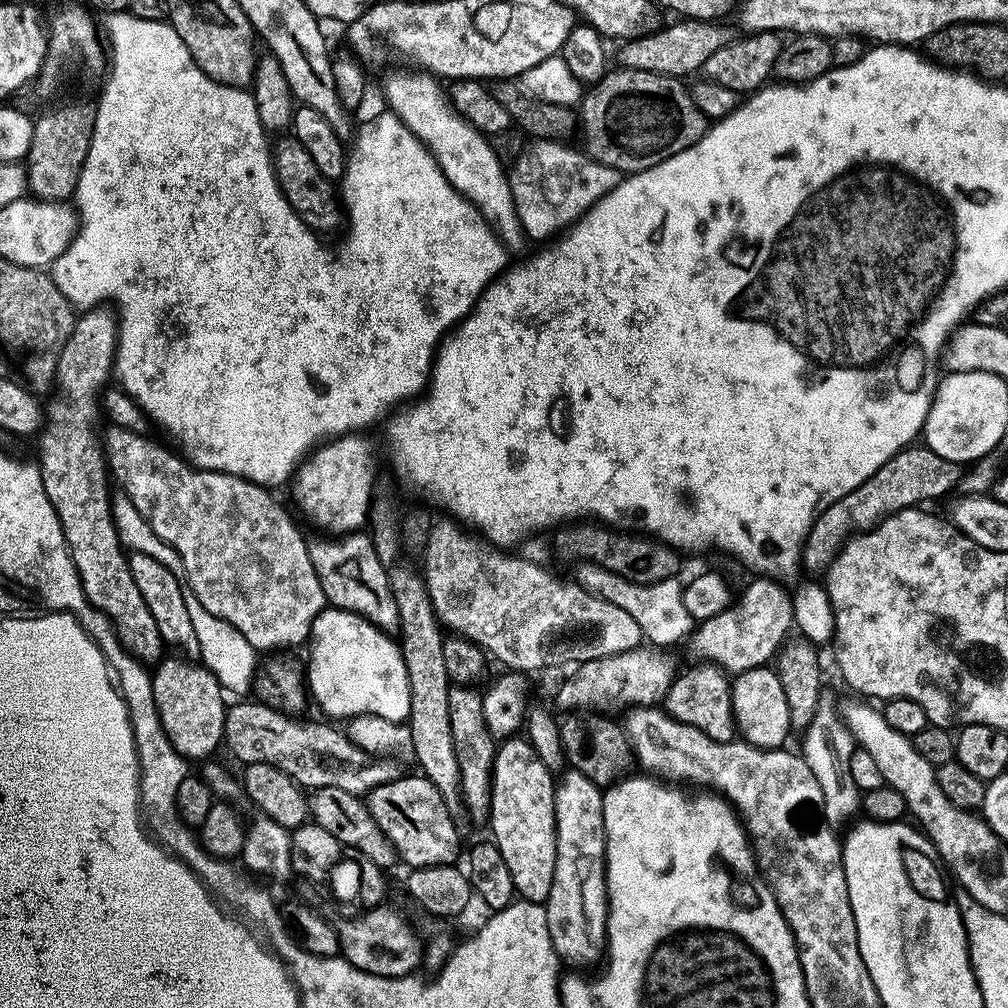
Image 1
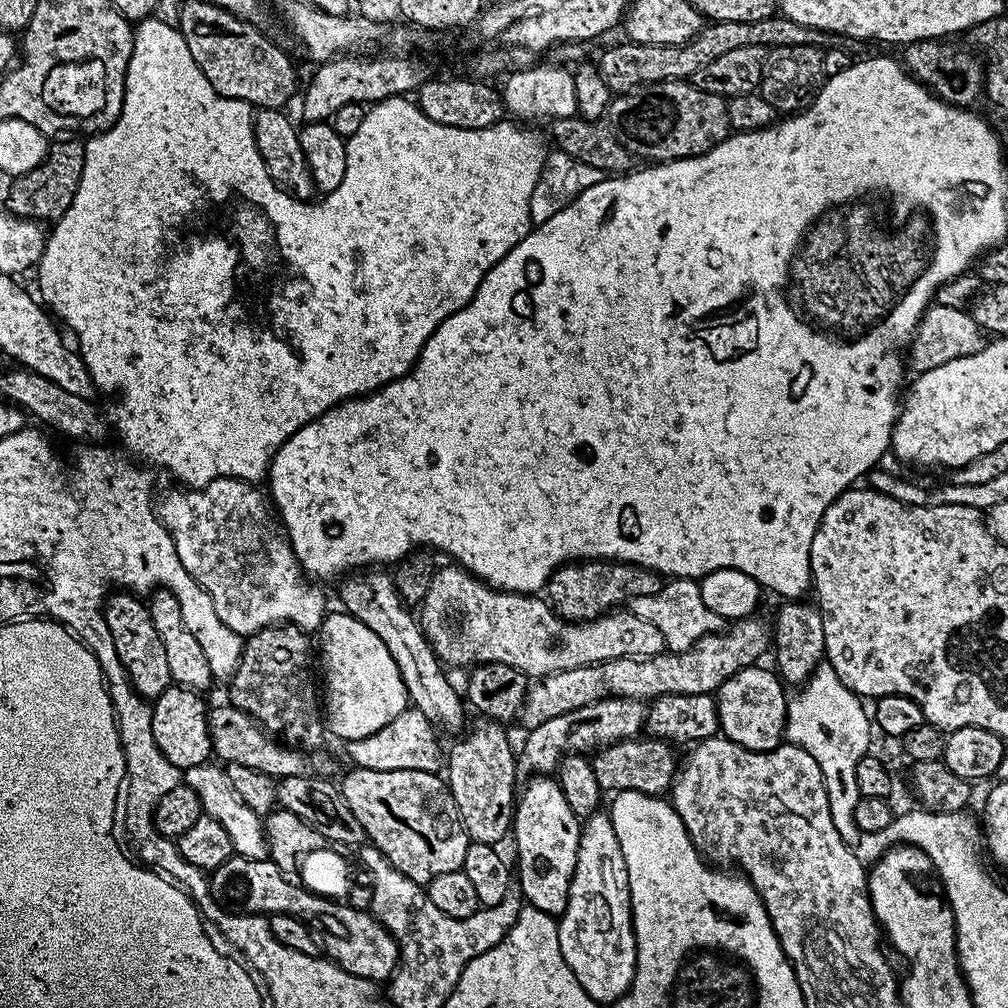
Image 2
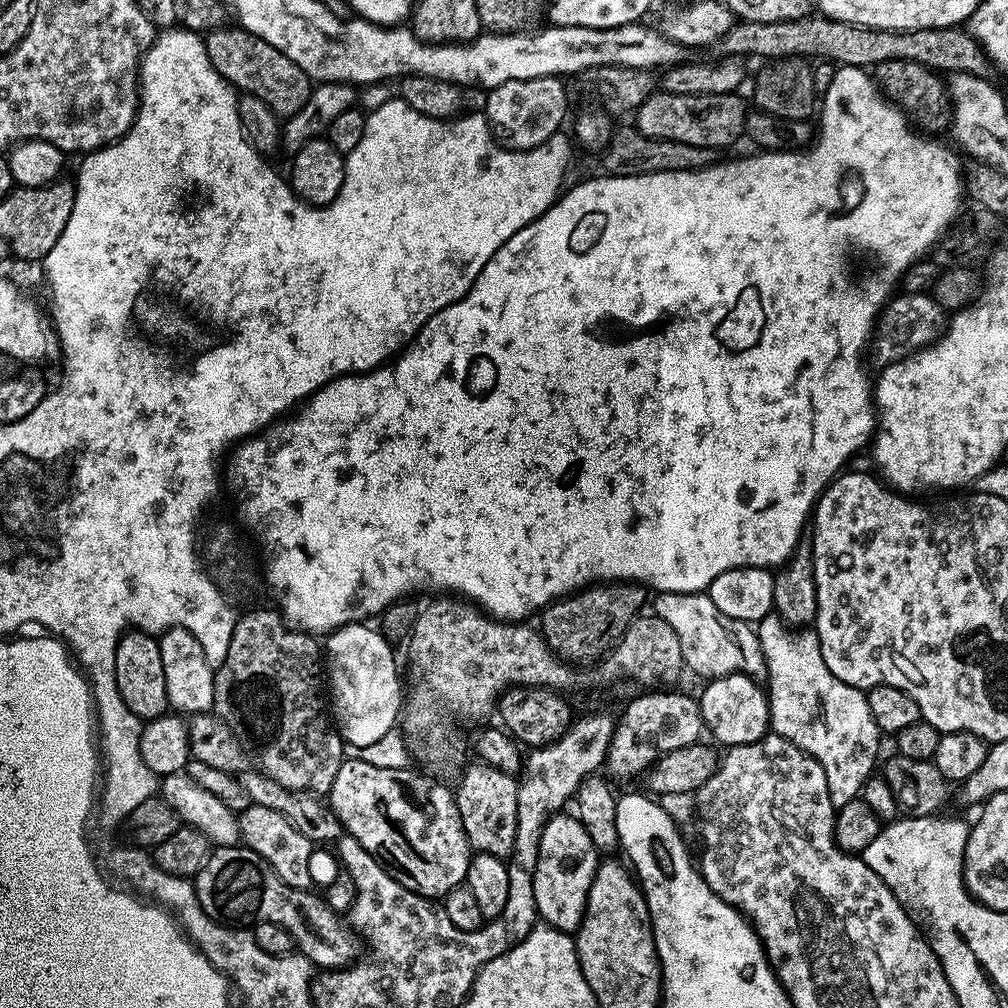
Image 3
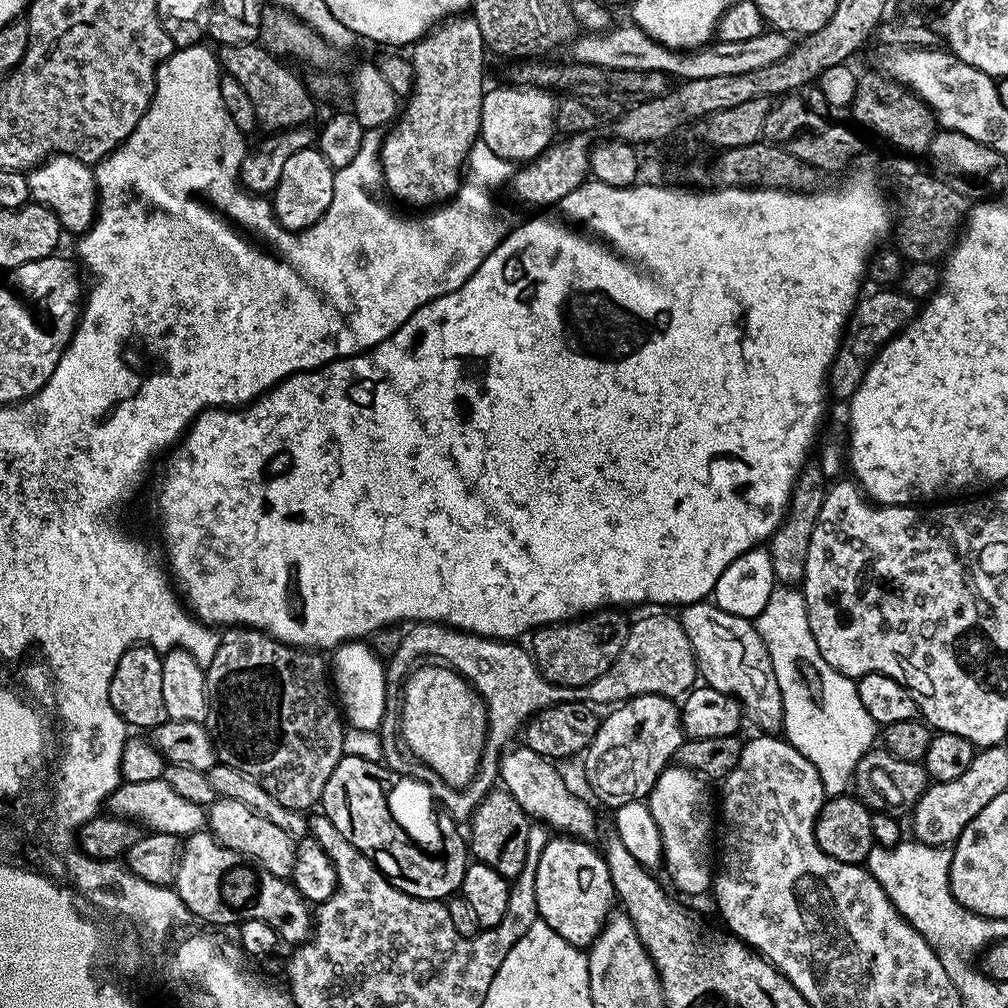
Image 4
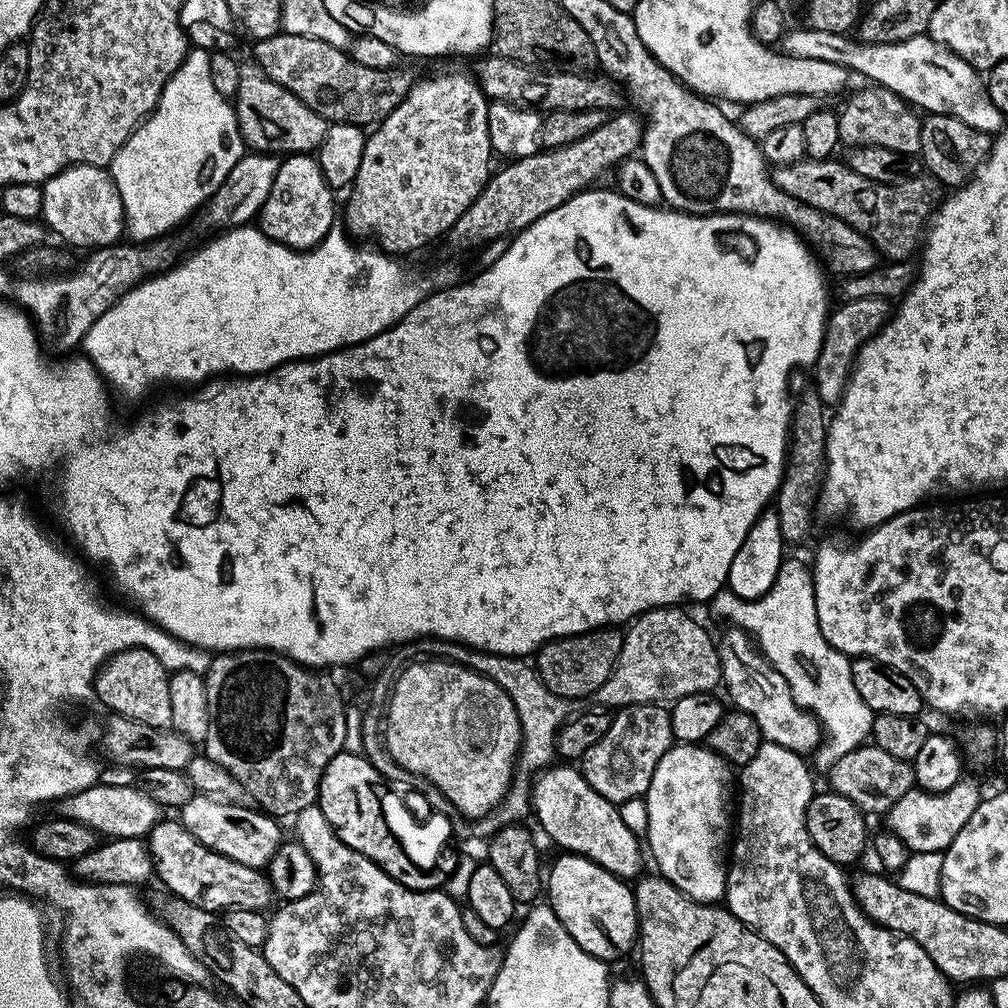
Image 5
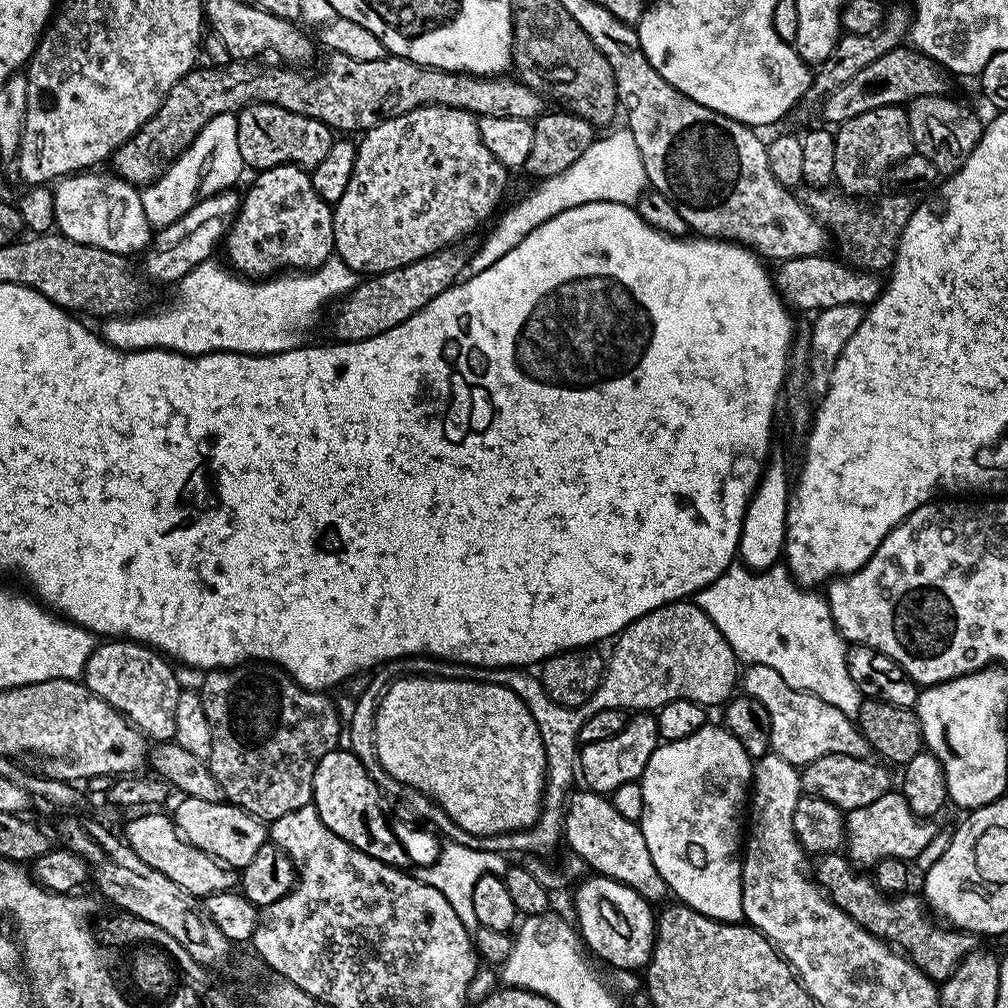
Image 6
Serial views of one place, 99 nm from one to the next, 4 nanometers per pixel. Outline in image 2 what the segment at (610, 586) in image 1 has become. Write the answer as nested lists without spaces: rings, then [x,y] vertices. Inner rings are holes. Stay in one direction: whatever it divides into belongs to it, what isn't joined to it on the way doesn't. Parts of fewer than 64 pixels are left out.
[[[669,579],[662,586],[662,590],[658,590],[658,594],[632,597],[630,611],[635,616],[646,618],[646,622],[654,622],[654,626],[658,626],[664,639],[664,647],[669,652],[688,651],[704,635],[719,632],[722,628],[719,611],[702,602],[700,586],[695,580]]]

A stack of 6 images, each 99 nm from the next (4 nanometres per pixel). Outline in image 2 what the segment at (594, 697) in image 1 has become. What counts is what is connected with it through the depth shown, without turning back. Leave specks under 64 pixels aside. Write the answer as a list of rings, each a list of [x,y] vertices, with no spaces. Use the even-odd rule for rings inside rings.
[[[607,696],[594,701],[578,710],[552,718],[531,729],[516,759],[517,777],[522,780],[537,775],[551,775],[559,769],[564,752],[590,754],[604,748],[607,744],[616,744],[619,740],[636,738],[641,735],[648,719],[648,704],[643,699]]]

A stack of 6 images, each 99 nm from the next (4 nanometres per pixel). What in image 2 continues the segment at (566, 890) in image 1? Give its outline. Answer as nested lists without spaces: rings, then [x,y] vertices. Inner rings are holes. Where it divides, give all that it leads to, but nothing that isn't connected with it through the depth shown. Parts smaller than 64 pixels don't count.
[[[593,814],[583,821],[580,830],[580,849],[570,882],[566,910],[560,913],[556,929],[558,946],[562,946],[562,958],[566,958],[566,966],[574,970],[574,978],[578,978],[582,990],[586,990],[586,994],[594,998],[597,1005],[612,1006],[617,1000],[628,995],[628,988],[636,977],[636,935],[632,925],[632,895],[626,858],[622,858],[611,815],[600,815]]]

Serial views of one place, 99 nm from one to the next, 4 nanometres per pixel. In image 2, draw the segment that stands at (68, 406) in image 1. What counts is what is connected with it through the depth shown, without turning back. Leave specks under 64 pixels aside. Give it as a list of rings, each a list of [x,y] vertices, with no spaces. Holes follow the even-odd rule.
[[[127,590],[112,595],[107,597],[102,611],[110,630],[110,638],[114,638],[114,650],[118,650],[118,662],[122,662],[128,681],[136,693],[154,702],[166,689],[173,687],[173,682],[166,649],[162,647],[162,637],[158,635],[158,630],[154,630],[151,607],[139,595]]]

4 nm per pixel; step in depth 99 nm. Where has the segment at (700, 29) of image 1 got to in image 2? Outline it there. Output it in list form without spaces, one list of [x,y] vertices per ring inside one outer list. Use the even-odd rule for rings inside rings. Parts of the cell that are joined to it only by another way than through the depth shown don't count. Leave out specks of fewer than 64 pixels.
[[[773,14],[755,20],[754,22],[730,22],[729,20],[718,20],[715,22],[705,23],[700,33],[692,40],[687,40],[685,44],[633,44],[623,42],[624,44],[612,44],[598,59],[598,67],[602,76],[602,81],[606,82],[612,94],[623,94],[632,92],[642,84],[653,84],[663,80],[688,80],[694,70],[702,70],[702,66],[714,62],[721,54],[726,54],[729,50],[735,50],[742,46],[758,46],[761,44],[766,50],[781,48],[782,46],[802,46],[803,44],[823,45],[826,40],[825,33],[819,32],[816,28],[807,28],[783,14]]]

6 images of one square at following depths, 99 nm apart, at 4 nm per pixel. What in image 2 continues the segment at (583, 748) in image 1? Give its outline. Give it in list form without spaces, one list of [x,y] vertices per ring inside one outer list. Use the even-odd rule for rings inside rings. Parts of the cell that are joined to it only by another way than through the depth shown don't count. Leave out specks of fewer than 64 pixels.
[[[629,738],[607,744],[591,757],[594,778],[605,793],[641,792],[647,796],[663,797],[672,787],[678,771],[678,756],[659,738]]]

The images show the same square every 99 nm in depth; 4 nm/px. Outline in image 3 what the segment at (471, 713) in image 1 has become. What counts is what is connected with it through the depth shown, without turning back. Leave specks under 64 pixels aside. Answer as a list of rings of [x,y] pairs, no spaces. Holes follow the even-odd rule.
[[[483,762],[475,763],[469,763],[464,768],[454,788],[458,814],[462,818],[469,849],[473,853],[485,852],[507,858],[514,850],[515,831],[518,829],[517,777]]]

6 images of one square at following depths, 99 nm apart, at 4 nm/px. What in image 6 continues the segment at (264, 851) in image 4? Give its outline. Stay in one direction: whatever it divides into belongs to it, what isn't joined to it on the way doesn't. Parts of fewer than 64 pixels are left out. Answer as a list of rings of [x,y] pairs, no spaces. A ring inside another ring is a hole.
[[[184,796],[174,811],[176,829],[185,840],[189,840],[198,850],[210,854],[231,868],[243,870],[266,843],[266,824],[246,810],[227,802],[202,802],[202,798]]]

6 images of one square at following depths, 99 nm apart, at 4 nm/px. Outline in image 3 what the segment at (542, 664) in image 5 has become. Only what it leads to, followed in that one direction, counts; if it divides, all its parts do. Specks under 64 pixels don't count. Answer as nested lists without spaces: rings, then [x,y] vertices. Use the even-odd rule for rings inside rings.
[[[597,582],[552,601],[539,613],[538,631],[560,659],[573,666],[591,665],[607,656],[623,638],[632,621],[641,615],[644,595],[646,589],[643,584]]]

